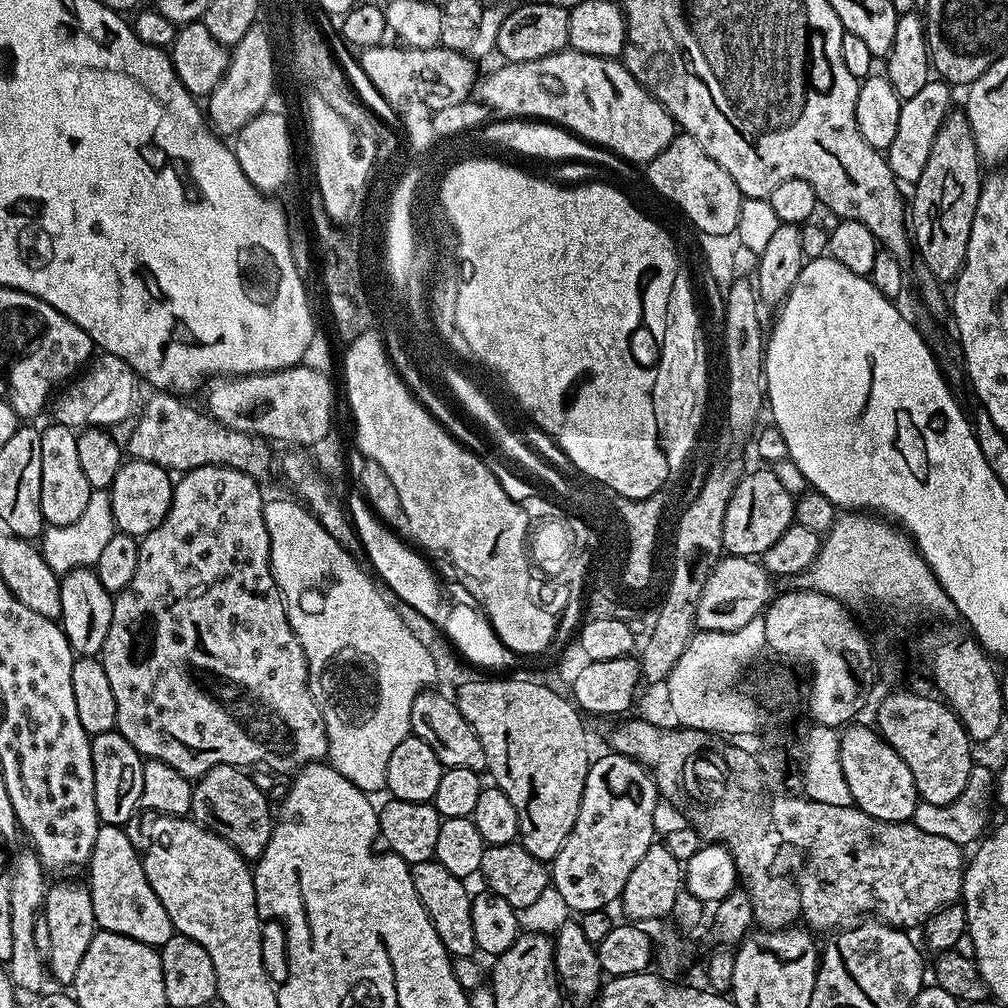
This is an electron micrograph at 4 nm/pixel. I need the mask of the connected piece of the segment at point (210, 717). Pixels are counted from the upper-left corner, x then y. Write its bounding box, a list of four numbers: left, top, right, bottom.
[98,466,328,778]

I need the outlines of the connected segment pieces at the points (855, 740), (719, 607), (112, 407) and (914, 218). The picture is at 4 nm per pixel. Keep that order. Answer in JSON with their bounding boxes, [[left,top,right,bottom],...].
[[840,722,918,824],[696,555,773,632],[53,353,138,428],[910,111,982,282]]

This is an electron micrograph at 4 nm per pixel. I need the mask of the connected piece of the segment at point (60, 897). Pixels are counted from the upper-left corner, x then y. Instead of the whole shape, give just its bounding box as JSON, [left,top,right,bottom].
[42,880,97,986]

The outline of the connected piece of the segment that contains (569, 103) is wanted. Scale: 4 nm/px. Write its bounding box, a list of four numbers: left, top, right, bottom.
[474,50,677,162]

